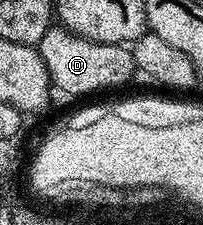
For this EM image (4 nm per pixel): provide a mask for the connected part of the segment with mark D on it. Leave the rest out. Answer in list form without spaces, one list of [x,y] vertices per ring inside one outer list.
[[[52,26],[36,45],[48,70],[53,87],[74,96],[86,96],[89,92],[102,92],[105,88],[118,88],[130,84],[134,78],[135,64],[131,49],[125,43],[101,44],[80,38],[61,26]]]

